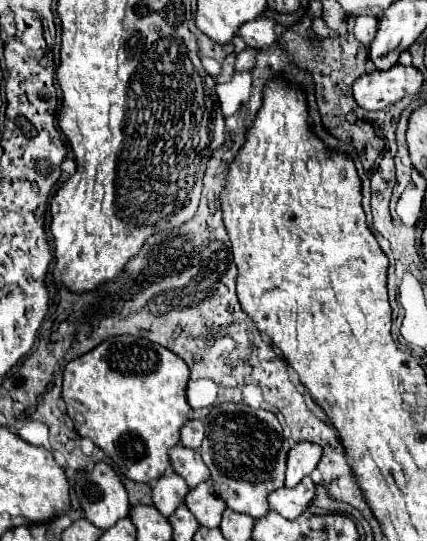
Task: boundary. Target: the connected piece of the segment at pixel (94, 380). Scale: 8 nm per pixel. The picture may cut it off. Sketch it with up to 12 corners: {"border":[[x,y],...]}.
{"border":[[121,335],[67,363],[81,437],[153,483],[191,419],[189,369]]}

